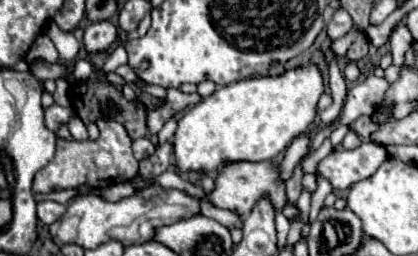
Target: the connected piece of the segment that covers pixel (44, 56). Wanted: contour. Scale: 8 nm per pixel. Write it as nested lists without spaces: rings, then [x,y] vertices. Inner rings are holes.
[[[36,37],[30,51],[26,53],[26,57],[22,61],[16,63],[18,71],[28,71],[32,61],[58,61],[58,51],[54,47],[54,43],[50,41],[50,37]]]

